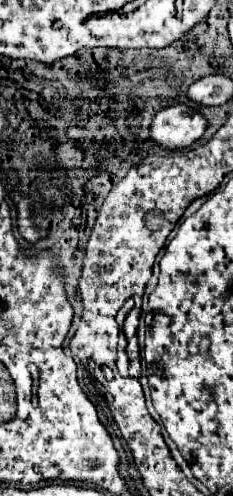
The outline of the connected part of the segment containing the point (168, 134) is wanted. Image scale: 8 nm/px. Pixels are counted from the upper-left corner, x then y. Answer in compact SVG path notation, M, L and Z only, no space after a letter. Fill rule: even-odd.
M173 104L173 108L163 108L153 118L151 140L165 150L187 148L203 136L205 126L207 122L197 110L185 104Z

